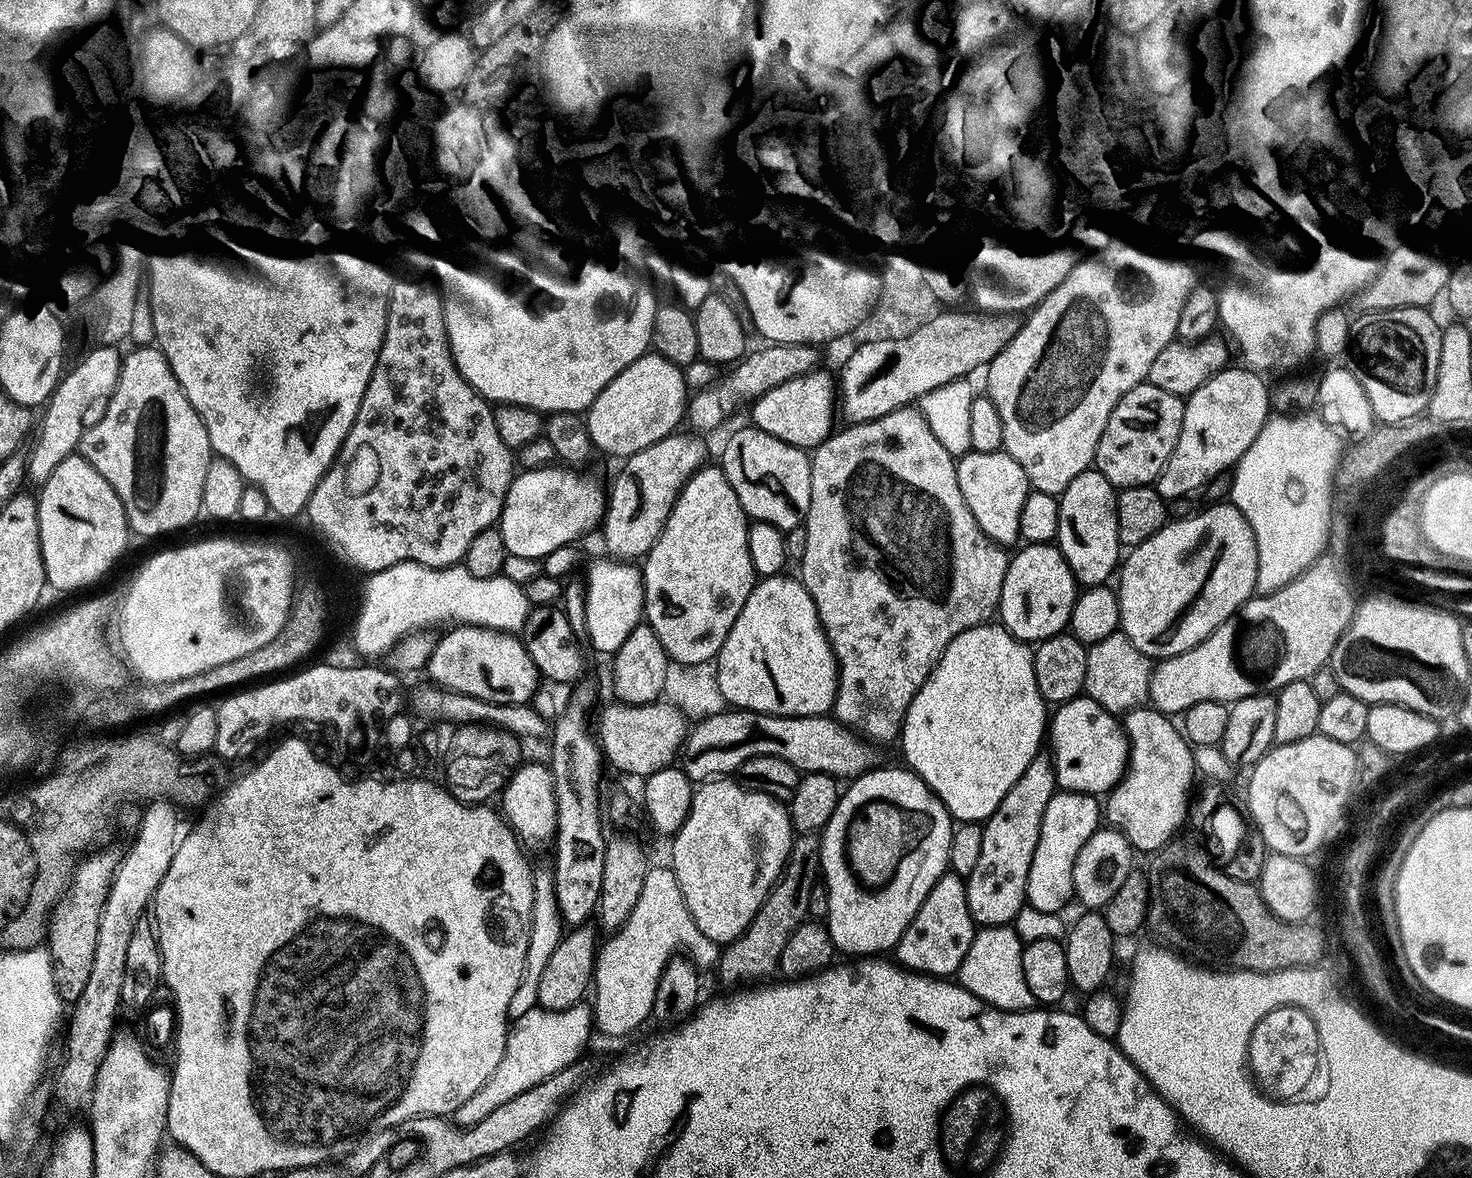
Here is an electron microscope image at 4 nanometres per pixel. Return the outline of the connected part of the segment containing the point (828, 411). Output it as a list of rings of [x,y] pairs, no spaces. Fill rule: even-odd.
[[[813,370],[804,376],[790,378],[790,382],[782,382],[782,386],[774,386],[774,390],[766,390],[766,394],[759,396],[751,405],[751,423],[782,442],[811,450],[832,435],[832,412],[834,416],[837,404],[838,384],[833,373]]]

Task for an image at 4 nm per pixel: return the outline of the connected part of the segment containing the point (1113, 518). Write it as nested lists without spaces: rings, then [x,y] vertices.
[[[1095,467],[1086,469],[1070,486],[1059,493],[1060,509],[1058,510],[1058,530],[1056,531],[1055,543],[1060,553],[1066,558],[1070,570],[1074,574],[1077,585],[1080,586],[1104,586],[1109,583],[1108,579],[1117,571],[1122,560],[1122,545],[1118,538],[1118,514],[1116,513],[1117,489],[1103,474],[1096,471]]]

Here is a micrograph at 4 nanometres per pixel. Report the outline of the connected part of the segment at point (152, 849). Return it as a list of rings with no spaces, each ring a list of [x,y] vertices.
[[[155,799],[147,805],[140,830],[125,856],[119,857],[116,872],[112,875],[112,885],[104,903],[98,924],[98,942],[94,950],[94,966],[90,970],[90,982],[86,982],[86,990],[82,990],[82,998],[74,1002],[76,1013],[72,1016],[72,1025],[68,1028],[68,1057],[60,1068],[61,1084],[56,1088],[56,1100],[64,1108],[76,1112],[79,1108],[87,1109],[92,1103],[92,1093],[96,1090],[96,1075],[98,1066],[102,1066],[104,1052],[108,1049],[108,1042],[114,1035],[116,1011],[122,1008],[121,994],[123,990],[123,976],[126,970],[127,946],[136,928],[141,923],[140,915],[149,911],[158,886],[170,870],[170,862],[174,862],[174,854],[178,854],[178,846],[182,846],[186,823],[180,817],[181,809],[171,799]]]

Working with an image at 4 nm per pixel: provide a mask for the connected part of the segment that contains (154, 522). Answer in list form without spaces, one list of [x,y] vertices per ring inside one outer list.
[[[136,346],[136,349],[129,356],[127,353],[121,359],[120,373],[118,374],[118,382],[114,386],[114,394],[110,398],[102,418],[98,418],[98,422],[94,422],[94,426],[84,430],[84,436],[80,440],[78,452],[79,455],[84,457],[86,462],[90,462],[90,466],[94,466],[94,470],[98,470],[98,474],[102,474],[102,478],[106,478],[106,482],[110,482],[114,494],[118,494],[118,498],[122,502],[124,518],[128,522],[129,529],[135,535],[137,532],[140,536],[164,536],[167,532],[176,532],[179,528],[184,528],[187,524],[194,523],[196,515],[198,517],[201,515],[202,485],[206,478],[206,469],[210,467],[210,462],[214,459],[214,453],[210,446],[210,434],[206,434],[206,426],[202,422],[202,418],[194,410],[194,406],[190,406],[190,402],[186,398],[178,378],[174,378],[174,374],[170,370],[166,358],[160,353],[159,347]]]

